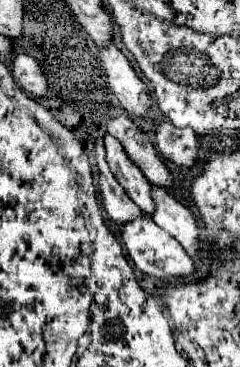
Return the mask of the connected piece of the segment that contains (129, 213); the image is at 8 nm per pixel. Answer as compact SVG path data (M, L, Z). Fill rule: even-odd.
M98 140L94 144L94 154L96 154L96 164L98 164L98 174L100 174L100 194L102 194L102 206L108 212L108 216L116 224L126 224L134 218L142 216L142 210L128 198L124 188L118 184L114 174L110 172L106 164L106 152L104 152L104 142Z

